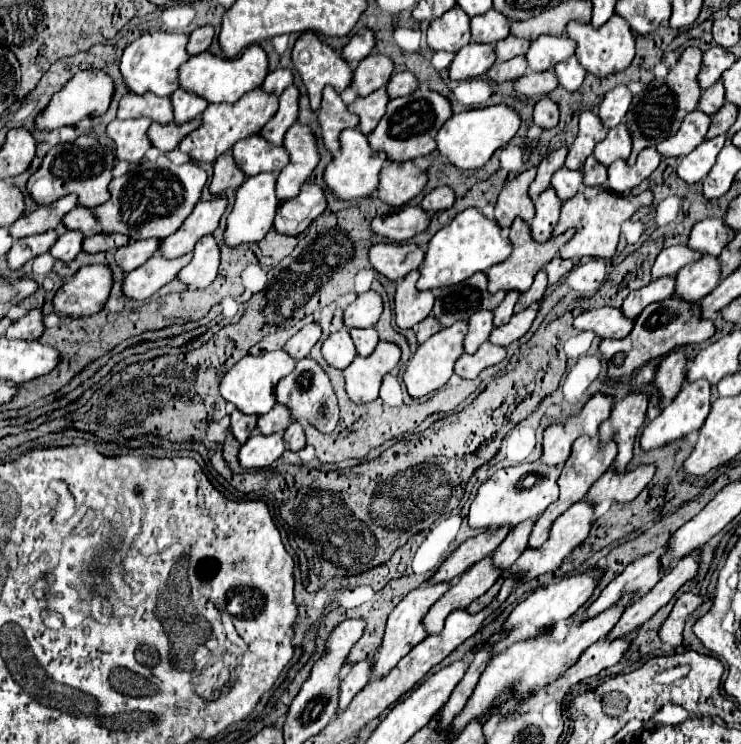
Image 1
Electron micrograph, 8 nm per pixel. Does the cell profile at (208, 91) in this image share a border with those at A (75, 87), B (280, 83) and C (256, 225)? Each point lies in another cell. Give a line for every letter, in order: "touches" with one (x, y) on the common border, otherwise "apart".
A: apart
B: touches (263, 81)
C: apart

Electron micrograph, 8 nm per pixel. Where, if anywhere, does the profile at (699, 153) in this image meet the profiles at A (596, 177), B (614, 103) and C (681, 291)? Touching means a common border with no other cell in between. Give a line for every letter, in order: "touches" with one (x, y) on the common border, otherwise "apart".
A: apart
B: apart
C: apart

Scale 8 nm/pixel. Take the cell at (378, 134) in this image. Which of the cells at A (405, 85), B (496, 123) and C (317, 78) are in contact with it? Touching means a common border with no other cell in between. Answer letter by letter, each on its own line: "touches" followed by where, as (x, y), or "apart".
A: touches (403, 95)
B: touches (438, 132)
C: apart

